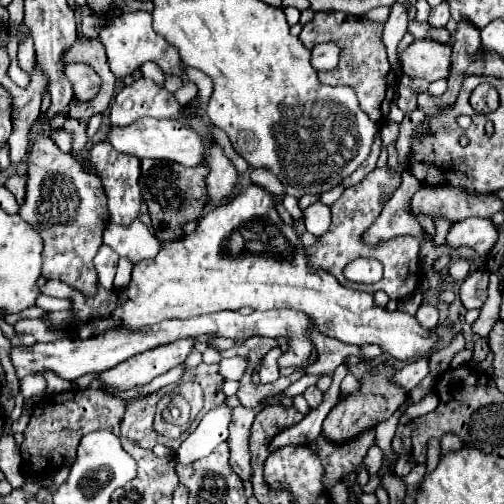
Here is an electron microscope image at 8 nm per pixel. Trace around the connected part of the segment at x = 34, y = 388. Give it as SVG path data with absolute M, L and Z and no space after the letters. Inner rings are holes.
M27 376L23 382L21 382L21 392L23 396L39 396L41 392L47 390L47 382L43 376Z

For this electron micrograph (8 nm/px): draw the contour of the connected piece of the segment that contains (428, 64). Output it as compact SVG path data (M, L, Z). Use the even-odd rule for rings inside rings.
M415 40L401 54L401 70L409 78L423 78L435 82L449 76L451 46L435 40Z

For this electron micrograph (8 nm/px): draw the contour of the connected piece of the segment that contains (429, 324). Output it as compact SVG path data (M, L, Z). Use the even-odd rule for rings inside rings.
M421 306L415 318L419 320L419 324L423 324L423 328L435 328L439 314L435 306Z

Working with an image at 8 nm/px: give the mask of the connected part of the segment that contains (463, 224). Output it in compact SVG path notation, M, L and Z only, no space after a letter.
M467 218L467 220L451 224L445 244L451 248L469 246L477 254L487 256L491 246L497 242L497 236L499 232L489 218Z

